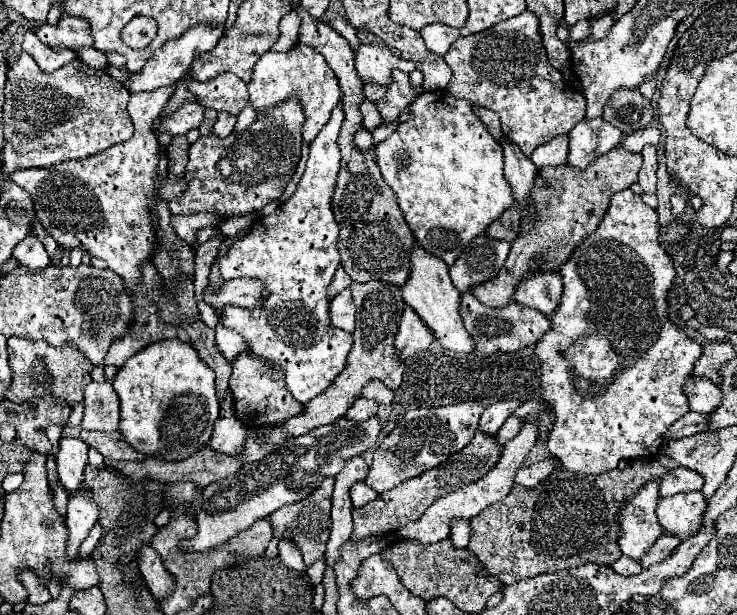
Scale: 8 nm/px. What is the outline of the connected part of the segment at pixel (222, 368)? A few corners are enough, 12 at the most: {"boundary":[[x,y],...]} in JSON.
{"boundary":[[201,320],[182,327],[201,359],[216,374],[216,396],[228,396],[230,366],[215,330]]}

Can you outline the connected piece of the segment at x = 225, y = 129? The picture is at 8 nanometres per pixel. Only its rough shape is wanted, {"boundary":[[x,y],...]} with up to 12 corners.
{"boundary":[[220,112],[214,134],[224,138],[232,134],[236,116]]}

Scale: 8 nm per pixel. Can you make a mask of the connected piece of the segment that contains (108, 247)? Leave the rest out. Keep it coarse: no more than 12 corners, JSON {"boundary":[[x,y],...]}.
{"boundary":[[174,86],[132,94],[128,142],[10,180],[46,232],[128,286],[156,252],[150,126]]}

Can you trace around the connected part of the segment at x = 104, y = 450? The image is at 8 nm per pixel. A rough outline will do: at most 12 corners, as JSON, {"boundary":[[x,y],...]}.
{"boundary":[[66,426],[64,436],[82,438],[102,456],[134,460],[136,452],[118,432],[86,432]]}

